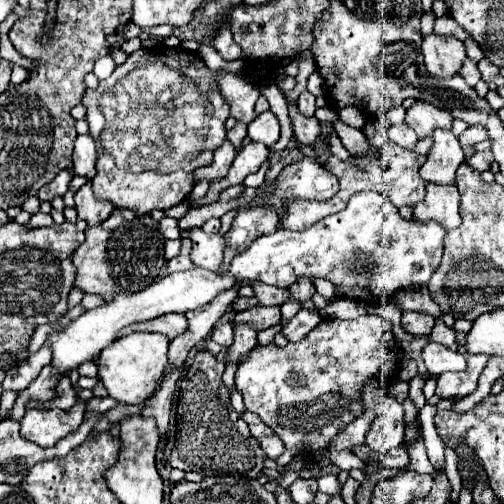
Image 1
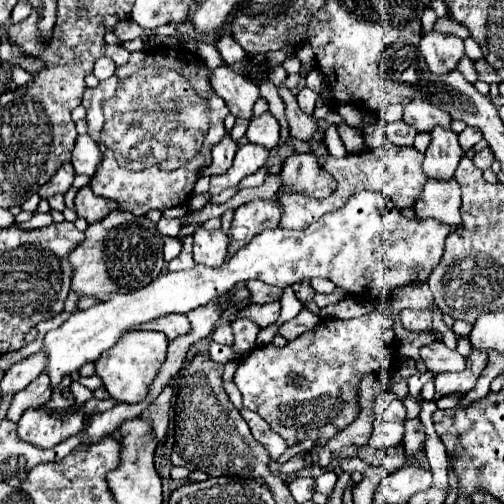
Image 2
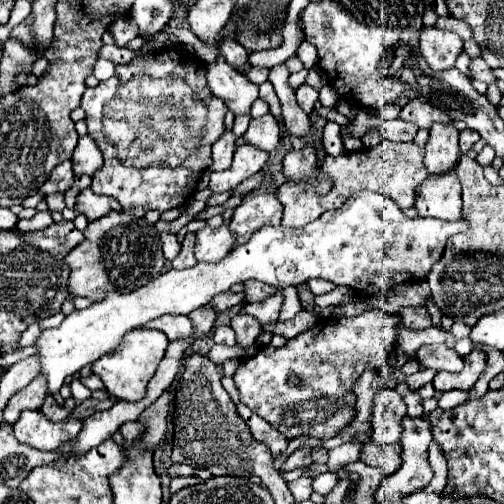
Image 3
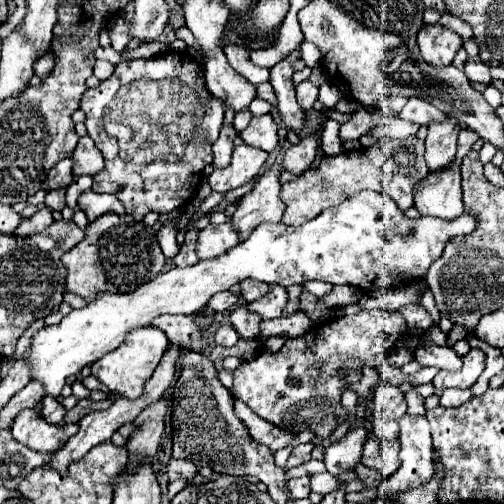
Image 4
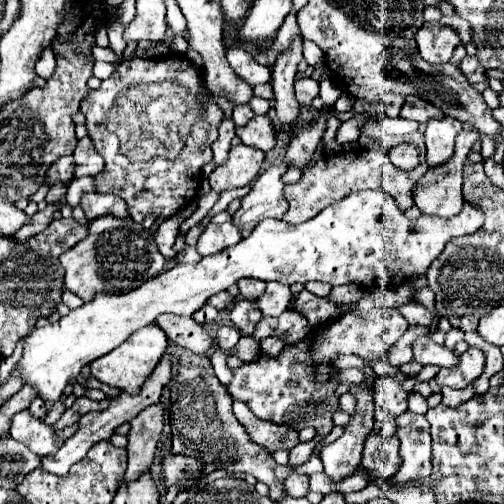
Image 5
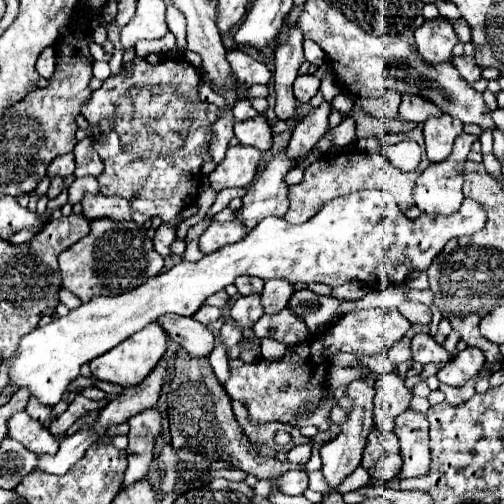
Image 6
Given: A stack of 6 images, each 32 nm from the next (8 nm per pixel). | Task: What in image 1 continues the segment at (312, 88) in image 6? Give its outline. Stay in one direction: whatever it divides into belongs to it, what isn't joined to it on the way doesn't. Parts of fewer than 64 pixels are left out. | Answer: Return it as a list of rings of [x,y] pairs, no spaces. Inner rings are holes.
[[[304,90],[302,94],[300,94],[300,98],[298,98],[298,108],[300,108],[300,112],[304,114],[304,116],[314,116],[314,110],[316,110],[316,96],[312,94],[312,92],[308,92],[308,90]]]

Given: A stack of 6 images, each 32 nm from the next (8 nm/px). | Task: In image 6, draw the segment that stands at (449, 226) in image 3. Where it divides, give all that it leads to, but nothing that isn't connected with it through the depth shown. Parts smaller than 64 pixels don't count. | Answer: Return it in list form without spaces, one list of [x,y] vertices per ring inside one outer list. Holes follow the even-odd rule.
[[[364,190],[354,192],[346,196],[338,196],[336,200],[330,200],[324,204],[324,208],[308,222],[304,224],[288,224],[278,216],[268,216],[260,224],[256,224],[240,242],[228,244],[226,248],[218,248],[216,252],[204,256],[198,262],[182,260],[170,270],[154,276],[152,280],[144,282],[142,286],[134,288],[132,292],[126,292],[124,296],[98,296],[90,302],[70,310],[70,314],[50,322],[48,326],[40,326],[26,334],[18,344],[18,354],[12,356],[10,368],[8,368],[8,382],[16,388],[28,388],[30,396],[40,400],[42,406],[54,406],[62,400],[62,394],[66,392],[68,384],[80,374],[80,366],[90,362],[92,358],[100,356],[102,352],[112,350],[116,344],[126,340],[130,334],[142,330],[148,322],[156,322],[162,314],[180,314],[180,316],[192,316],[202,302],[210,296],[220,292],[224,286],[232,284],[236,276],[248,274],[258,276],[262,280],[270,278],[288,278],[290,282],[322,282],[332,288],[346,284],[350,280],[362,280],[368,286],[372,284],[400,284],[404,282],[412,270],[426,270],[430,262],[438,256],[438,252],[444,248],[444,244],[450,238],[458,238],[464,234],[476,234],[484,228],[488,222],[488,216],[484,212],[484,206],[472,198],[464,198],[460,210],[456,210],[452,216],[418,216],[414,220],[406,218],[405,214],[397,207],[394,198],[388,192],[382,190]]]

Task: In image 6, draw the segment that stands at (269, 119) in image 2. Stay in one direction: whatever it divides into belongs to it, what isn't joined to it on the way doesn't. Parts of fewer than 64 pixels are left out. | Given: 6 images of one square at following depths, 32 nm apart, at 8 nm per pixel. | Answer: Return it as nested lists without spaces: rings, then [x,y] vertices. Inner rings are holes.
[[[264,116],[236,122],[234,124],[234,136],[238,138],[240,146],[254,146],[262,152],[272,146],[272,132],[270,132],[268,120]]]

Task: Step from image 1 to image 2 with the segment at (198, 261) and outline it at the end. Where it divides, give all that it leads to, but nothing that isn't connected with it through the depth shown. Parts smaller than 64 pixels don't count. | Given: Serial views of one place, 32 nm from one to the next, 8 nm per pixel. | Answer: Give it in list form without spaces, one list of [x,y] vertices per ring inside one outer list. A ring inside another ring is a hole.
[[[204,230],[194,232],[194,260],[206,266],[220,266],[228,254],[230,236],[226,230]]]

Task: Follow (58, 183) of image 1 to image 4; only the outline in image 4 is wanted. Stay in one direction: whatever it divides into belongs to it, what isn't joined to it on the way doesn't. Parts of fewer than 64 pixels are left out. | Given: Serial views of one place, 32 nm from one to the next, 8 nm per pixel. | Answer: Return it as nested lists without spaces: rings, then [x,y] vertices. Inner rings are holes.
[[[72,158],[60,160],[52,172],[48,172],[48,178],[44,182],[44,190],[54,190],[54,188],[68,188],[72,184]]]

